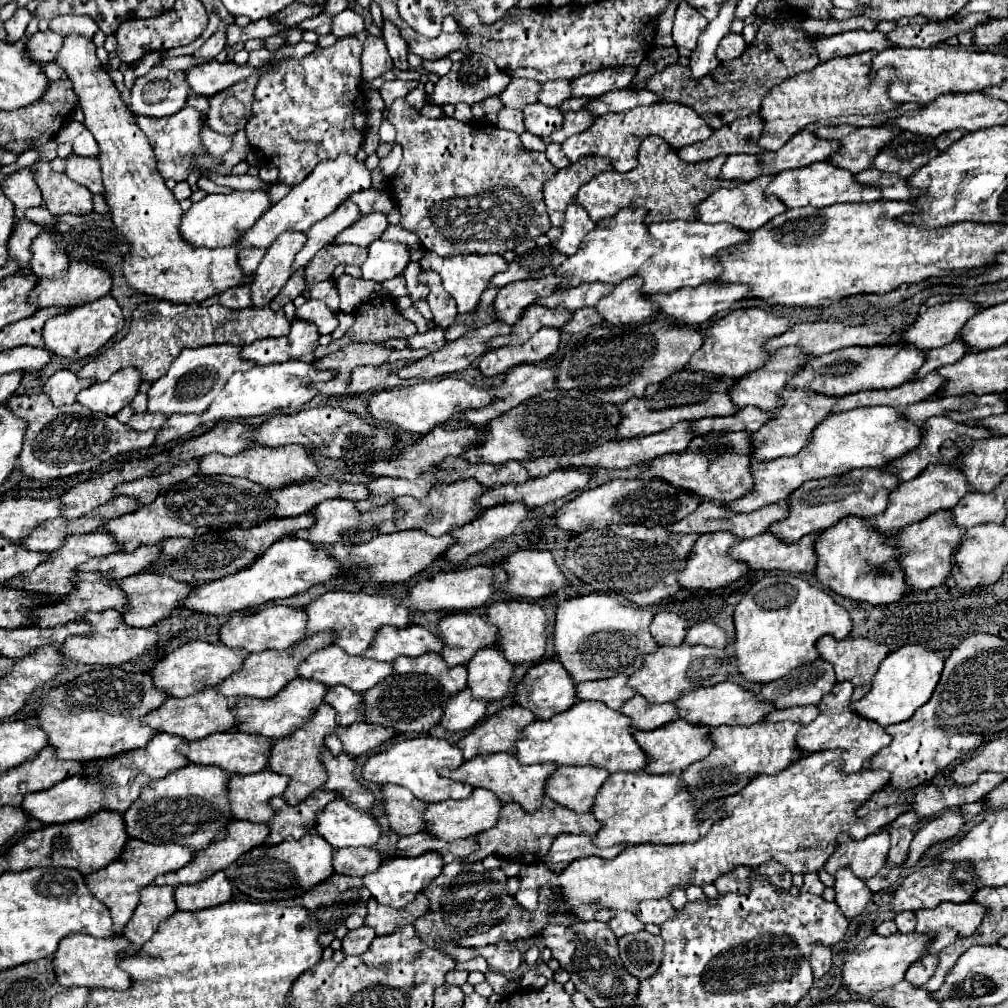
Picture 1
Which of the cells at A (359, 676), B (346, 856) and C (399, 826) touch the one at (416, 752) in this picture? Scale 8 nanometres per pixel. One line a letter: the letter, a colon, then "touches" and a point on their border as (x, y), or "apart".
A: apart
B: apart
C: touches (408, 790)

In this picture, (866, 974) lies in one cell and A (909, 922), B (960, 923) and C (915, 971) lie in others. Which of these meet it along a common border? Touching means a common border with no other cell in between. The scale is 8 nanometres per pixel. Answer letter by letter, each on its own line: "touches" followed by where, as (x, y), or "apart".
A: touches (905, 933)
B: touches (924, 934)
C: touches (911, 964)

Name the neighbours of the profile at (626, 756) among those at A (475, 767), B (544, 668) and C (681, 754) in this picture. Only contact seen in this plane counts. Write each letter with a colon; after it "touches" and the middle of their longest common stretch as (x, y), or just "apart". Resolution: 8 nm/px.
A: touches (534, 763)
B: touches (558, 714)
C: touches (641, 749)

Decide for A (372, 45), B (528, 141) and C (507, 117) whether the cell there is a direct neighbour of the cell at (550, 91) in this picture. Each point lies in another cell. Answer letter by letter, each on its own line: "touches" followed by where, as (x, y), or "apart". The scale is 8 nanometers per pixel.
A: apart
B: apart
C: apart

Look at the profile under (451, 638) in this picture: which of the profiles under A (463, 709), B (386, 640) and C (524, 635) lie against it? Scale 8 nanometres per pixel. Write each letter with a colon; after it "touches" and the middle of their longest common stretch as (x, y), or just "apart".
A: apart
B: touches (442, 640)
C: touches (496, 629)

